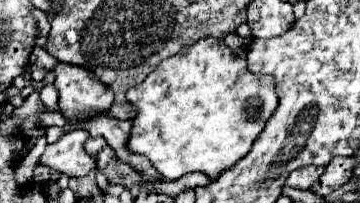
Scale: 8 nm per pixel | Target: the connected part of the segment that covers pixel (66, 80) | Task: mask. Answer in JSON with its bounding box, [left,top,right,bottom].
[53,62,113,120]

